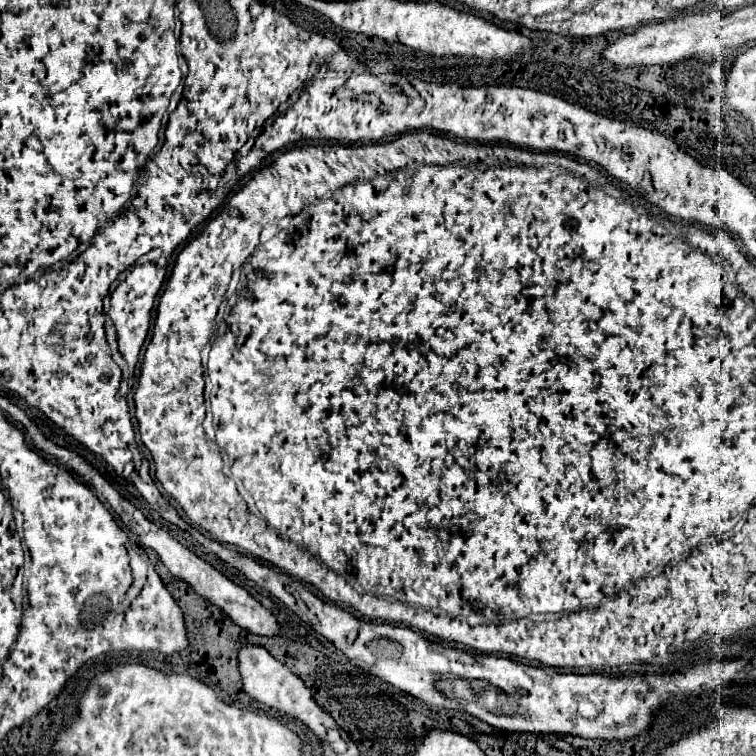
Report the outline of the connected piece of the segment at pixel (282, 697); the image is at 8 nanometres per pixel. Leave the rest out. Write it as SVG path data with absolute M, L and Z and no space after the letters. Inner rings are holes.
M244 646L244 648L240 648L240 674L242 674L242 684L244 684L246 694L250 694L252 698L256 698L258 702L262 702L266 706L272 706L272 708L278 708L286 714L296 716L324 742L324 746L330 746L328 740L326 740L326 732L330 728L338 728L338 724L334 722L334 718L330 718L330 714L326 714L314 702L312 692L300 682L300 678L296 674L292 674L276 658L272 658L266 648L262 648L262 646Z

